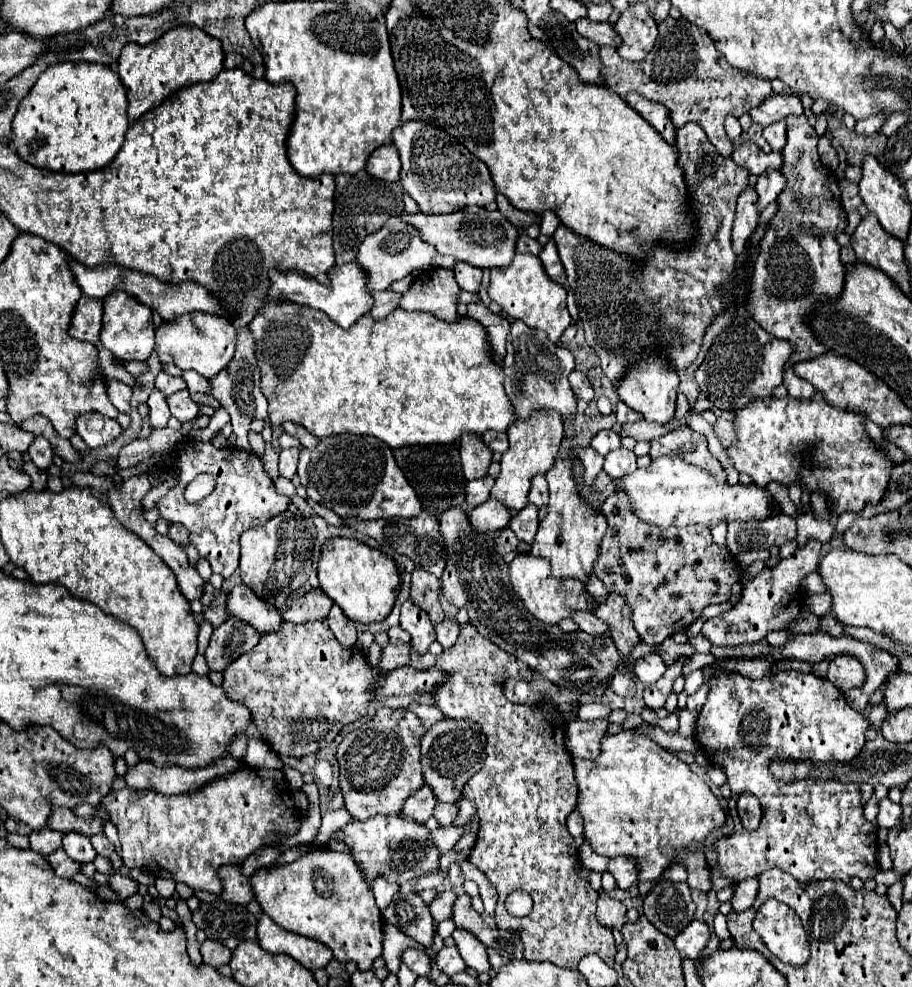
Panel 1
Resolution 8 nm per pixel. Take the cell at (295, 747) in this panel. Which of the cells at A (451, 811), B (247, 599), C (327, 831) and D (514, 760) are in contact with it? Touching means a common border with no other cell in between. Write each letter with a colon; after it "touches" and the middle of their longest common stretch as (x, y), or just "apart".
A: apart
B: touches (273, 630)
C: apart
D: touches (444, 677)

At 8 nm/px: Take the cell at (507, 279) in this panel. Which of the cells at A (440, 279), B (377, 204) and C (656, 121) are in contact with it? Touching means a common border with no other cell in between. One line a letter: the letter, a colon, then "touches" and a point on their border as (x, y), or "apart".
A: apart
B: apart
C: apart

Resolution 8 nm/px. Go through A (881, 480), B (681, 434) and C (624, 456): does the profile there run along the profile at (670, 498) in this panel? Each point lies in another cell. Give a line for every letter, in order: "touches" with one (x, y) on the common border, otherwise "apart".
A: touches (759, 486)
B: touches (691, 464)
C: touches (626, 473)

